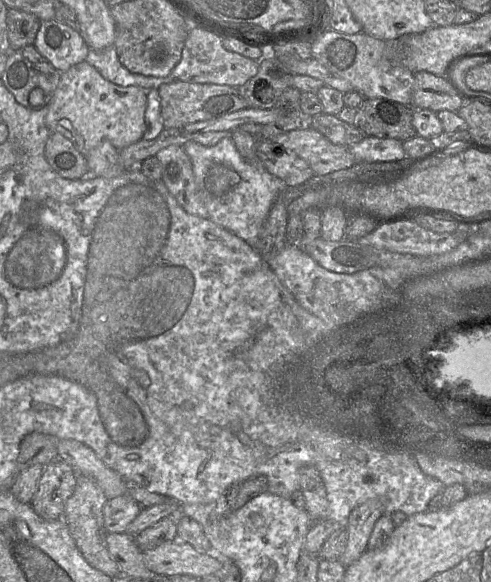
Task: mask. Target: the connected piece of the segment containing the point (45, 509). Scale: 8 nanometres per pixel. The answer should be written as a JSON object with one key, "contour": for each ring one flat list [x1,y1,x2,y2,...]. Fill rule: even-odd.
{"contour":[[57,458,43,467,43,472,31,505,45,520,64,517,67,500,76,486,76,470]]}

